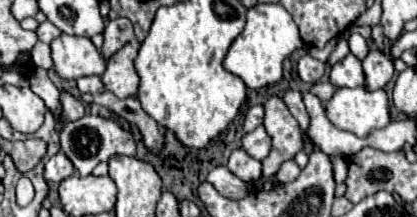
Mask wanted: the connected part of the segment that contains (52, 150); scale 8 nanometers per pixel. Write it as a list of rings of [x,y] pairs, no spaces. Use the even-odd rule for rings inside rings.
[[[51,111],[45,113],[45,123],[31,137],[39,137],[47,143],[47,157],[53,157],[61,149],[59,133],[57,133],[57,127],[55,127],[55,117],[53,117]]]

